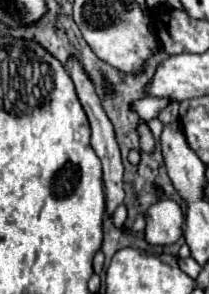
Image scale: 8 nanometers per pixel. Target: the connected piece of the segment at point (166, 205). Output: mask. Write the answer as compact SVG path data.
M162 199L156 201L148 211L146 211L146 241L150 245L174 245L182 237L182 209L178 207L176 201Z

